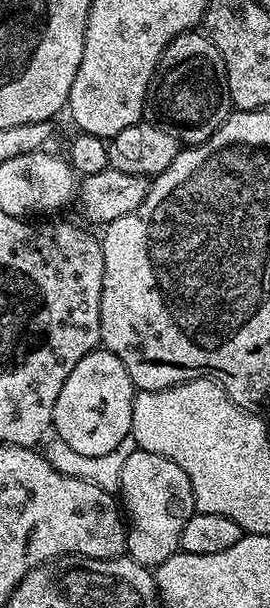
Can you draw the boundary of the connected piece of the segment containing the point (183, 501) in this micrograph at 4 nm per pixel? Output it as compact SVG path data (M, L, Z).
M140 449L131 453L123 464L119 503L131 524L125 537L128 558L150 569L156 569L178 551L183 525L187 525L195 513L193 490L191 481L187 481L187 473L183 473L175 461Z

